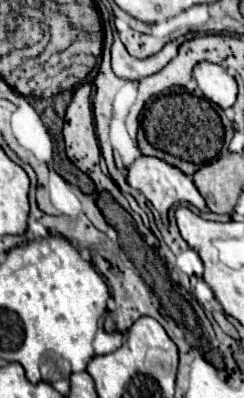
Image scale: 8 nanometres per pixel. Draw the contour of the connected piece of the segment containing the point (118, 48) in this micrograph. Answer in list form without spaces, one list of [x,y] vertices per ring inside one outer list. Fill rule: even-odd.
[[[114,33],[114,43],[112,43],[112,71],[122,77],[122,79],[144,79],[148,75],[158,73],[164,65],[168,65],[176,55],[178,55],[178,47],[184,43],[184,39],[176,39],[170,41],[162,47],[160,53],[150,55],[146,59],[136,59],[132,57],[126,47],[122,45],[122,41],[118,39],[118,35]]]

